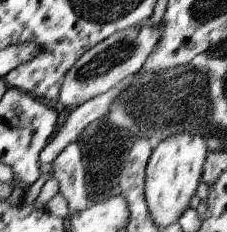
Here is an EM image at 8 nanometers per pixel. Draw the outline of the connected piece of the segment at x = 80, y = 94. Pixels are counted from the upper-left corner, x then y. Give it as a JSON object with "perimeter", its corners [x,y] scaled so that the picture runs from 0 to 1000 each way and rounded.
{"perimeter":[[[652,73],[643,91],[608,99],[599,116],[564,116],[546,134],[493,142],[476,168],[458,168],[449,185],[432,185],[423,203],[379,220],[335,263],[335,280],[291,315],[291,341],[264,366],[256,453],[264,461],[344,461],[344,453],[485,392],[493,375],[529,366],[537,349],[590,332],[634,289],[634,272],[652,263],[652,237],[678,220],[678,203],[705,185],[722,116],[731,116],[722,99],[670,108],[661,73]]]}

